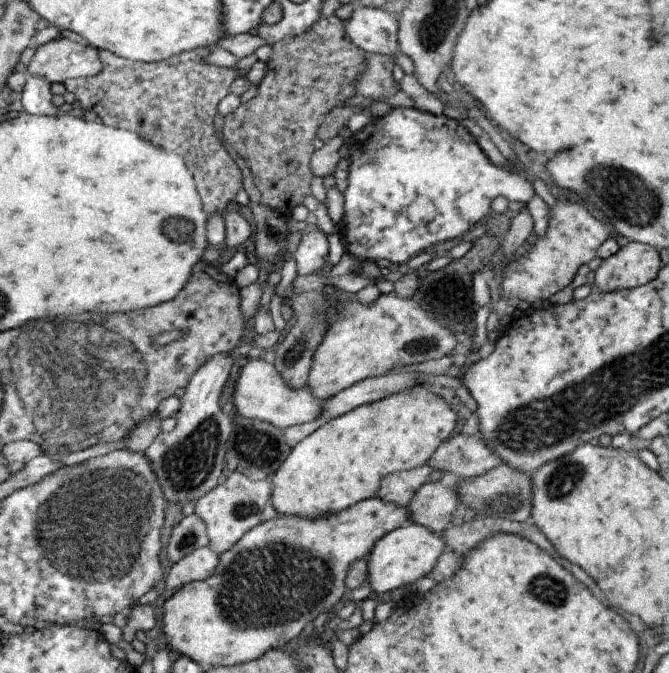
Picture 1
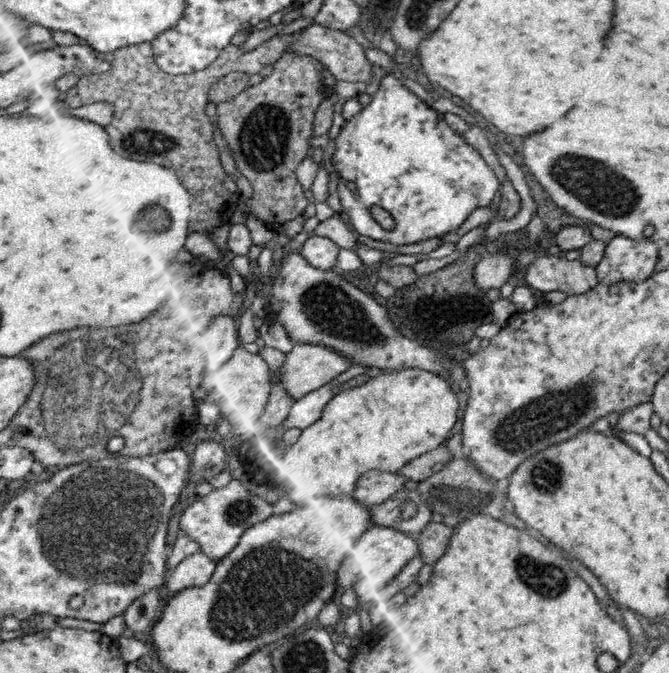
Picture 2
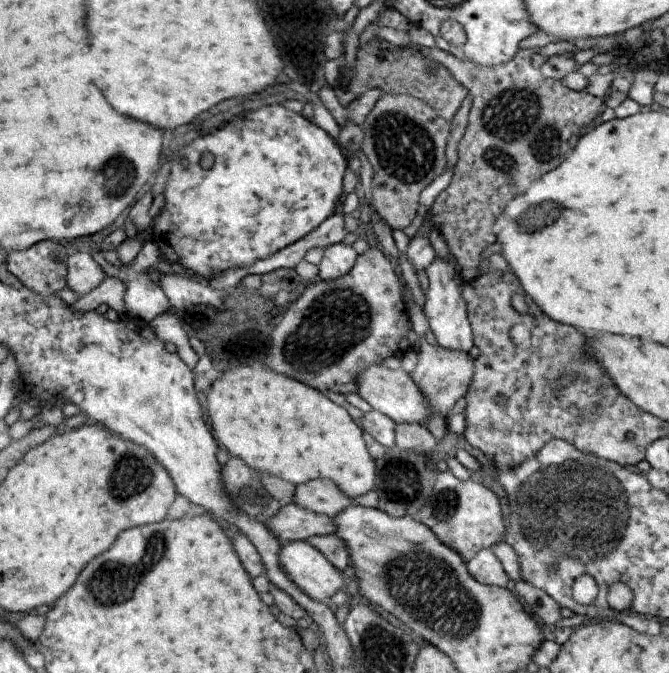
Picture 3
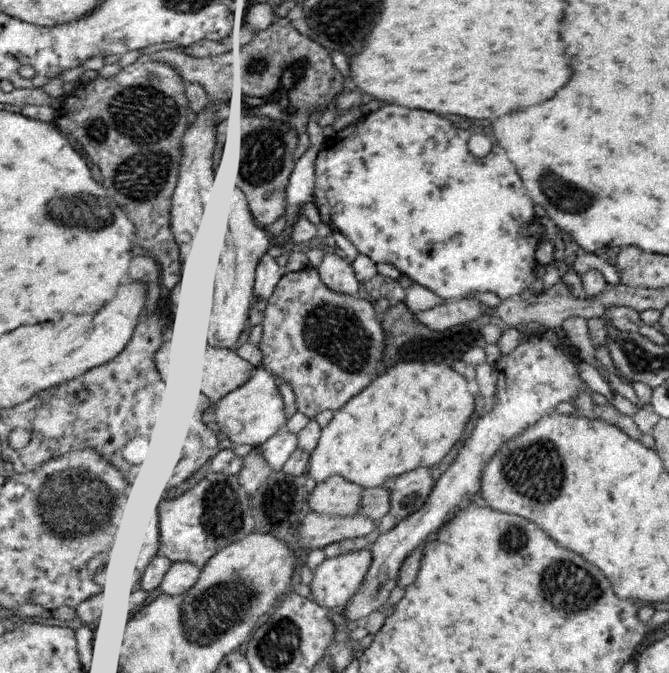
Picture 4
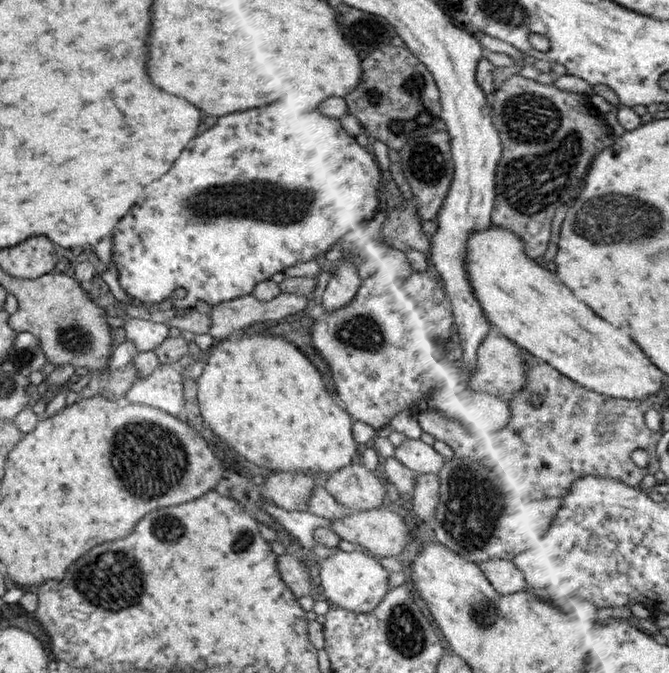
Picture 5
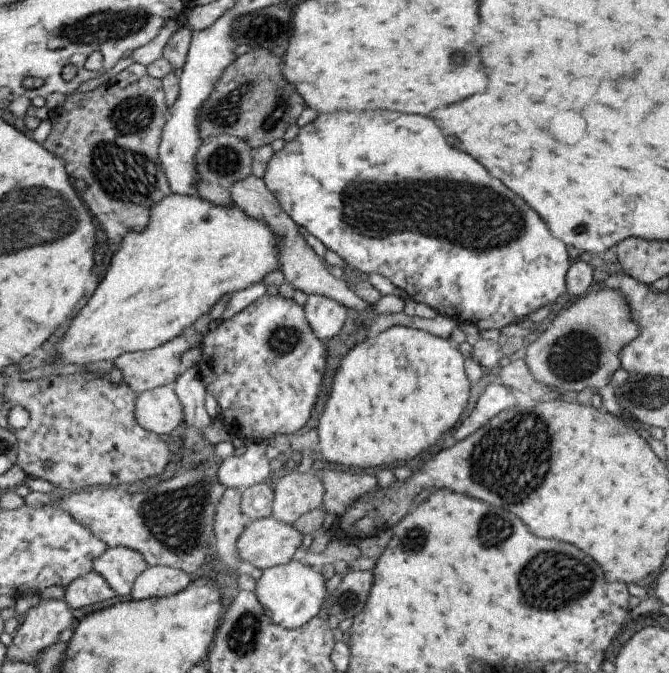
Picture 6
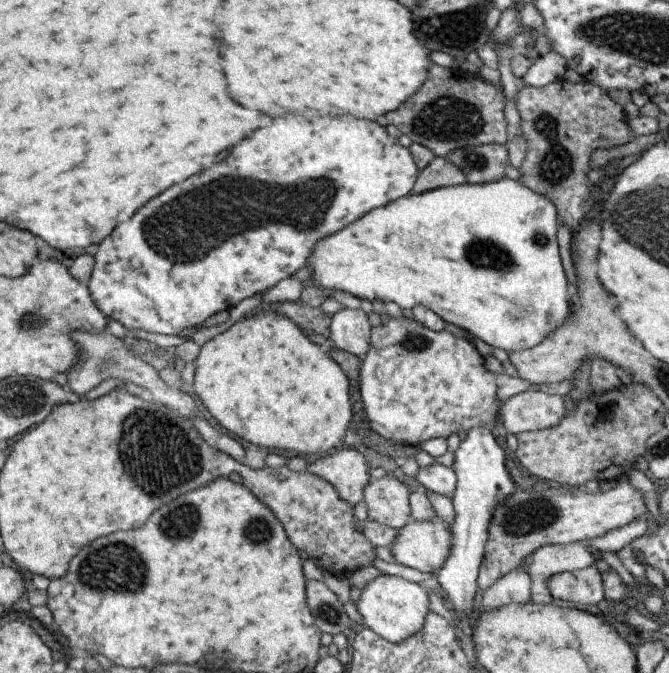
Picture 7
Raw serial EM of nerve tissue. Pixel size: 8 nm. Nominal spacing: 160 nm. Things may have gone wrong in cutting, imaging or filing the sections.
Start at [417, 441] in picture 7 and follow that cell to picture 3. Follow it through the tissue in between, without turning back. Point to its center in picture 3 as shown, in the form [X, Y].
[339, 328]

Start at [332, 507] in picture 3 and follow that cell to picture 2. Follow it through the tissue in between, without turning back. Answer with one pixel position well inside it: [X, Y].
[371, 490]

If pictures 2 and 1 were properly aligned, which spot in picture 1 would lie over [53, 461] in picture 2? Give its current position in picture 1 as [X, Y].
[50, 456]

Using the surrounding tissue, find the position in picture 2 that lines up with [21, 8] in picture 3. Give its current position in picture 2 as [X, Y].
[644, 3]

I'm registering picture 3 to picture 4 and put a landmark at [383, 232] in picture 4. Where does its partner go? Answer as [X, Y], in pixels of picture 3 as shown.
[290, 231]

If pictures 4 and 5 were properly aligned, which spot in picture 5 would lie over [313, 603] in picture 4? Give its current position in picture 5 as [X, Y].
[360, 598]

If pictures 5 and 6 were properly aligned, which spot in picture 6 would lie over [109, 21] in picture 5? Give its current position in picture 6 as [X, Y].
[557, 25]

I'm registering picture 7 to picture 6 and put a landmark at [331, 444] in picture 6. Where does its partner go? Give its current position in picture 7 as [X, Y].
[337, 444]

